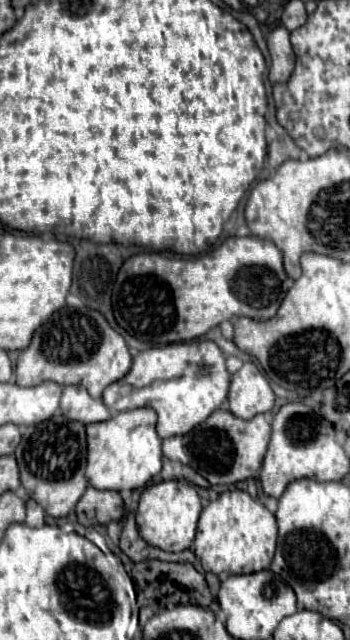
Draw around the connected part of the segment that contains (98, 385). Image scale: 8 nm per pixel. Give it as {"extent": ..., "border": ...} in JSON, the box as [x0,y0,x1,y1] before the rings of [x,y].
{"extent":[16,307,132,399],"border":[[[62,307],[40,329],[34,331],[30,345],[20,351],[16,361],[16,383],[32,387],[34,383],[54,381],[58,385],[84,385],[94,399],[102,397],[102,391],[122,379],[132,365],[126,341],[118,335],[102,313],[94,309]]]}

